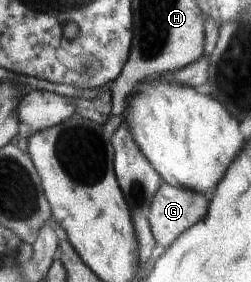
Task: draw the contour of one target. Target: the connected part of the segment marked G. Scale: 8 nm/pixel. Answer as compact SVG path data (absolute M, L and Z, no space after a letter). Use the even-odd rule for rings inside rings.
M160 184L150 204L150 229L159 244L171 247L176 238L203 218L209 208L205 195Z

